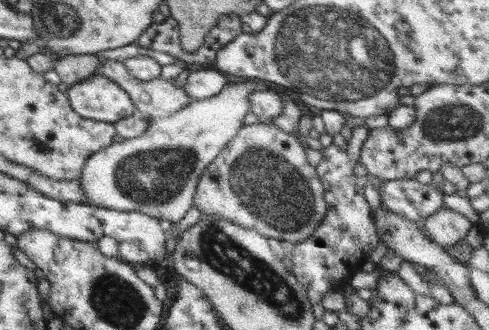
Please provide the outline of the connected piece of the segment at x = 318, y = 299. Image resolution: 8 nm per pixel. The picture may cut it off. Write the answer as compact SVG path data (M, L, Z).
M367 126L357 127L347 143L347 149L332 144L323 153L321 164L317 167L320 179L327 189L327 200L331 205L323 225L316 230L308 241L294 245L290 251L294 273L300 283L307 288L311 302L322 303L324 295L330 291L343 291L353 277L362 271L362 265L370 259L372 252L380 245L375 216L366 199L363 181L356 177L356 165L363 158L363 148L370 138L371 129Z

